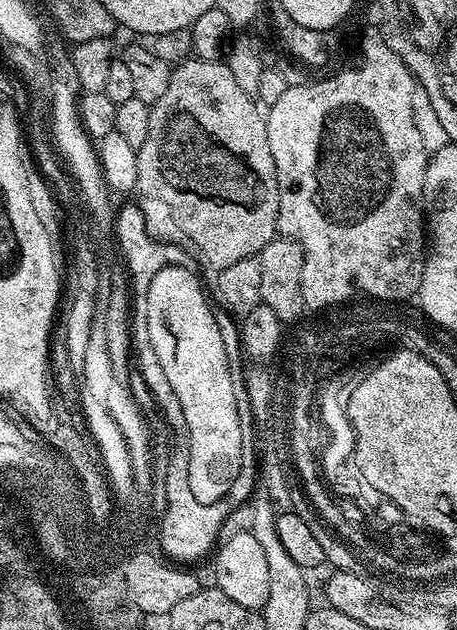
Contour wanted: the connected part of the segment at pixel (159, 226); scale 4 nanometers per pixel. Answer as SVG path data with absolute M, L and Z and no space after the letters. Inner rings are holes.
M190 58L183 63L176 65L171 74L171 82L167 82L167 91L163 94L163 98L159 98L159 102L152 104L149 109L147 139L143 142L143 146L137 149L137 187L135 189L135 202L143 210L143 218L147 222L147 230L156 240L164 240L167 244L177 244L194 261L198 260L203 267L210 268L210 273L216 274L223 270L227 270L227 266L232 266L235 262L243 262L243 258L256 257L263 250L263 246L267 246L267 242L271 242L278 235L277 215L279 214L279 182L277 181L277 171L275 170L275 158L271 158L271 142L267 142L267 126L265 125L265 121L266 117L263 115L258 101L240 89L238 84L235 83L235 74L231 74L228 63L222 62L221 60L199 60Z

